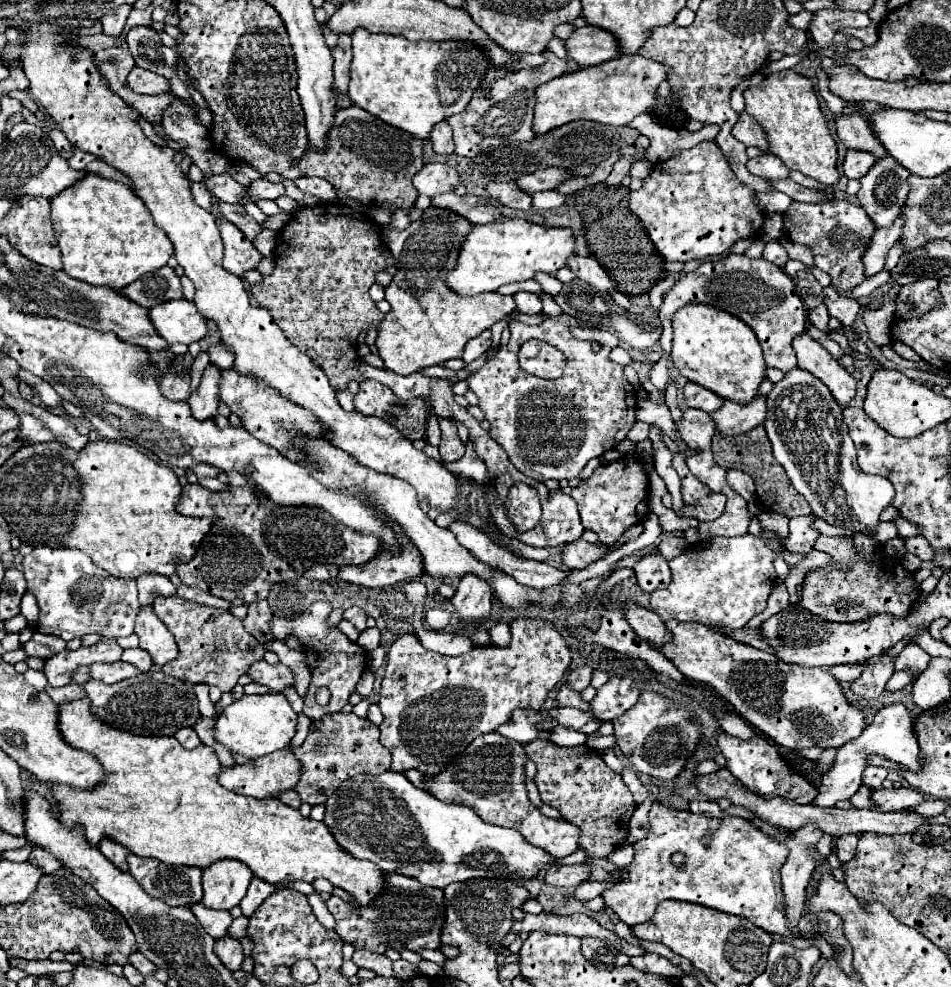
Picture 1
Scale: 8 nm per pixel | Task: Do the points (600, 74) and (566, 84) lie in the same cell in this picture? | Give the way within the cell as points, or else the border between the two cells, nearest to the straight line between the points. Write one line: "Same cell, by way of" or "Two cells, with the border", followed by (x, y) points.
Same cell, by way of (583, 82)

